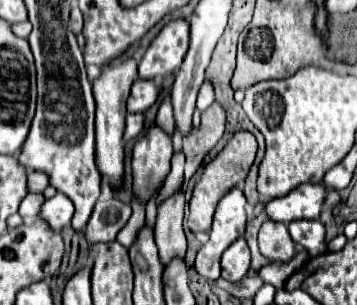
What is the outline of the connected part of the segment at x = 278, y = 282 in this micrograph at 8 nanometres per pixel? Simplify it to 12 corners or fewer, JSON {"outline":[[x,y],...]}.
{"outline":[[299,249],[295,261],[287,265],[269,263],[259,269],[265,283],[281,289],[307,261],[307,251]]}

